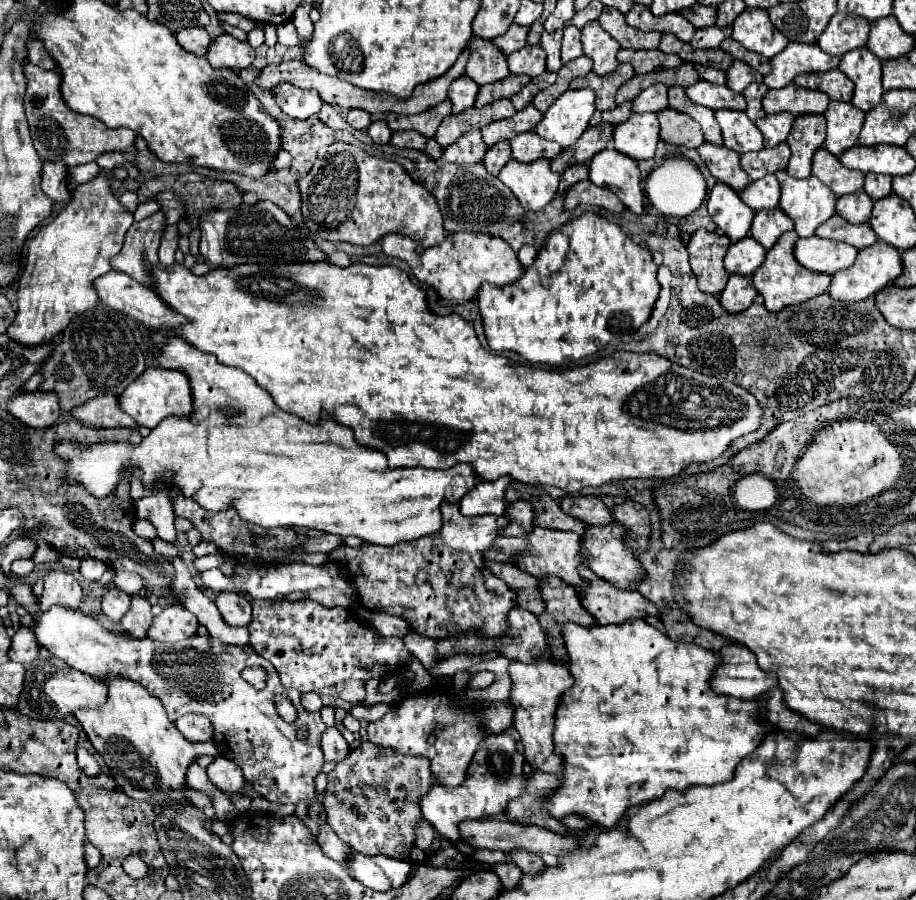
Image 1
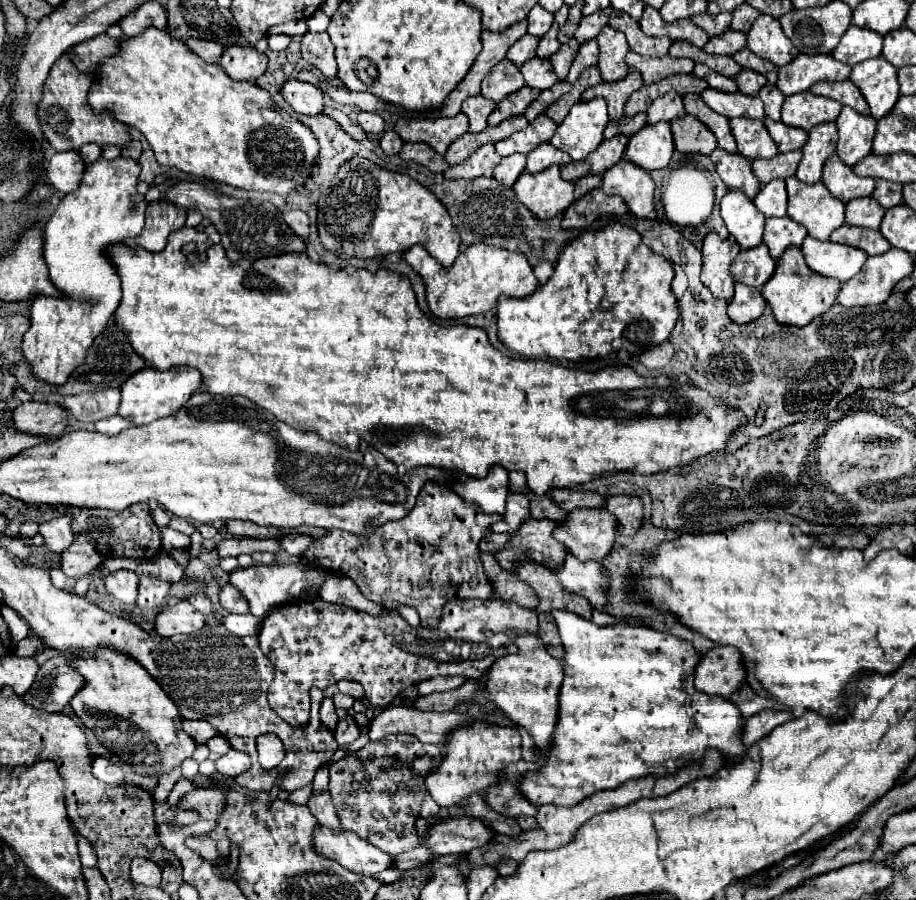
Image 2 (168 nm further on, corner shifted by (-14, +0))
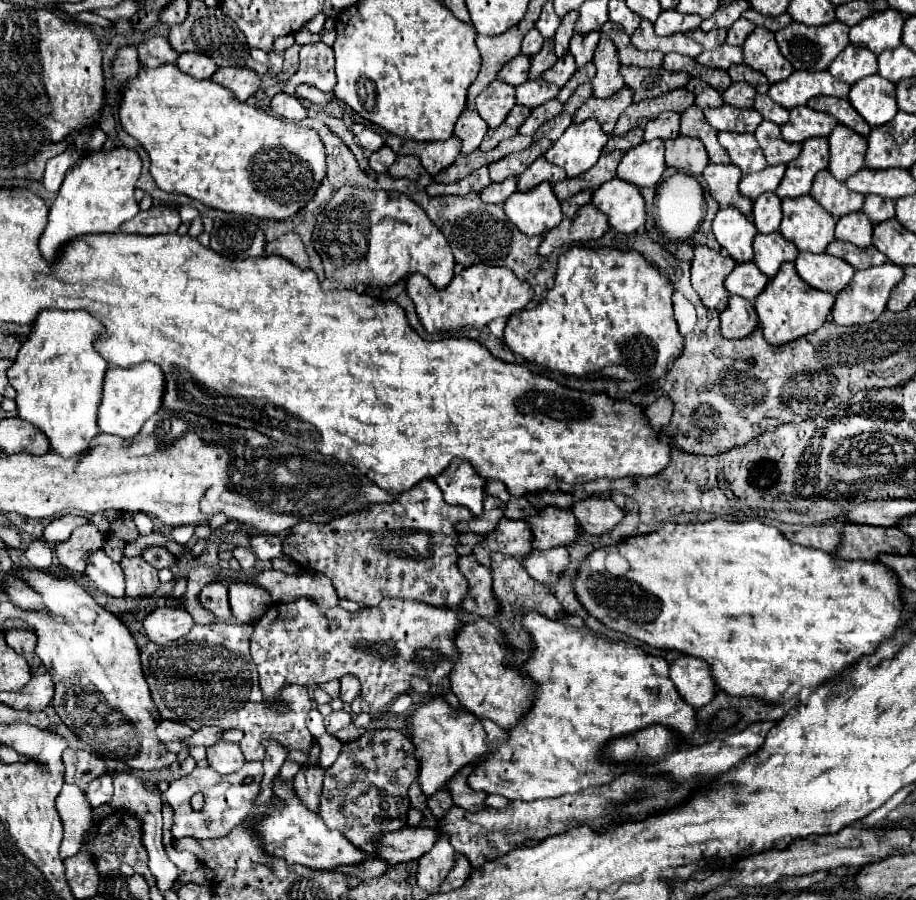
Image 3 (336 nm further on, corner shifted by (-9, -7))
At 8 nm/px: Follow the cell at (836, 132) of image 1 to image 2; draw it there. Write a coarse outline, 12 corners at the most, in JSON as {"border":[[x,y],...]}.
{"border":[[843,106],[837,154],[853,166],[871,152],[877,120]]}

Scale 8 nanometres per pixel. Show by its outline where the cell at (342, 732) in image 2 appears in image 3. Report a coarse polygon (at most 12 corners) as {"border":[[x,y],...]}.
{"border":[[332,711],[326,719],[326,731],[336,733],[348,727],[352,715]]}

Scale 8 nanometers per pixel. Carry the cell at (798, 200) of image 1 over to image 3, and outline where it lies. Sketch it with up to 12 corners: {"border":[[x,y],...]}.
{"border":[[810,195],[782,201],[780,235],[822,253],[836,219]]}

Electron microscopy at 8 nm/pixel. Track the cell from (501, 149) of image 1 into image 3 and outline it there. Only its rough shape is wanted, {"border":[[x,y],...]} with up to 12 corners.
{"border":[[516,179],[492,183],[480,193],[482,203],[502,205],[514,191]]}

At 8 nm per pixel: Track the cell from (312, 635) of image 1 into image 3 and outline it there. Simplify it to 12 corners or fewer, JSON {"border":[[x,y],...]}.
{"border":[[274,603],[250,651],[268,701],[356,675],[382,711],[458,657],[456,611]]}

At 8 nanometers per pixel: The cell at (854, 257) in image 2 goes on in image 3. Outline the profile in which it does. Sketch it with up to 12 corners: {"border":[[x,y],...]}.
{"border":[[800,253],[798,275],[814,289],[840,293],[854,269],[826,253]]}

